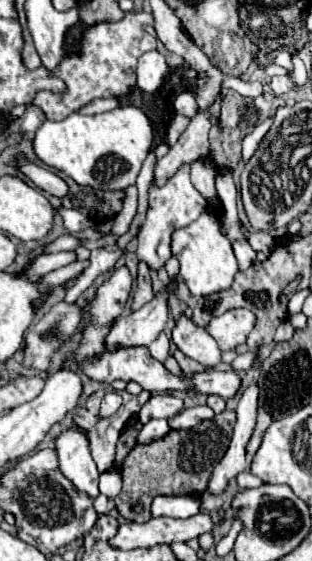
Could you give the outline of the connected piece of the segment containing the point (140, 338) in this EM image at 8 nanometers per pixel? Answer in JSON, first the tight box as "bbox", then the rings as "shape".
{"bbox":[104,281,176,353],"shape":[[[172,281],[168,289],[160,291],[142,309],[126,317],[118,317],[110,327],[108,335],[104,337],[104,349],[114,353],[118,349],[148,347],[166,325],[166,317],[168,317],[166,299],[174,291],[174,287],[176,287],[176,281]]]}

